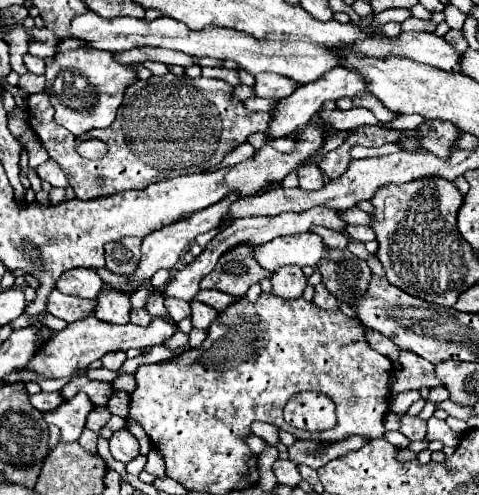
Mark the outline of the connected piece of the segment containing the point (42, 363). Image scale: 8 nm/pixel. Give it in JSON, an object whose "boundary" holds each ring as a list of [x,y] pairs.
{"boundary":[[[89,315],[85,319],[77,319],[77,321],[69,323],[63,331],[55,333],[51,337],[51,341],[43,347],[43,351],[37,353],[25,367],[37,371],[39,375],[51,377],[51,379],[71,377],[77,371],[87,369],[87,365],[91,361],[101,359],[109,351],[127,351],[127,349],[133,349],[133,347],[135,349],[143,349],[143,347],[163,345],[165,341],[169,341],[173,337],[175,331],[177,331],[175,323],[167,321],[163,317],[153,317],[153,321],[149,325],[141,327],[141,325],[133,325],[133,323],[125,323],[125,325],[103,323],[95,315]]]}

